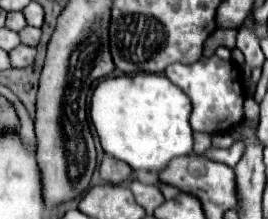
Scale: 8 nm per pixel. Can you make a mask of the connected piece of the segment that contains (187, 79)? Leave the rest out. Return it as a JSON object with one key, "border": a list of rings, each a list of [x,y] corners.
{"border":[[[209,56],[191,66],[171,64],[165,68],[165,76],[189,96],[193,106],[189,118],[193,130],[213,134],[221,130],[233,130],[239,122],[243,122],[243,78],[241,70],[231,60]]]}

